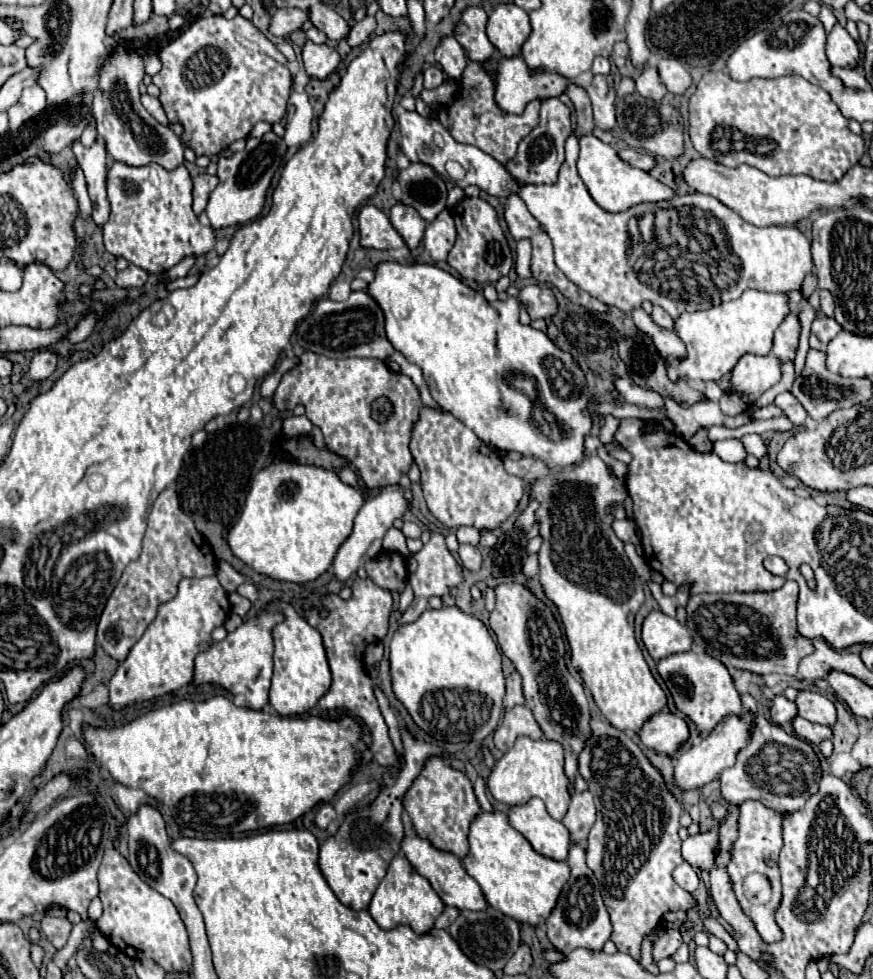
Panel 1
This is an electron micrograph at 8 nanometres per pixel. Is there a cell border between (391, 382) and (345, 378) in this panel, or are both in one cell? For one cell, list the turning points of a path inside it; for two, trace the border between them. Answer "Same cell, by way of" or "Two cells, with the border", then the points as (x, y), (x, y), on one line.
Same cell, by way of (368, 372)

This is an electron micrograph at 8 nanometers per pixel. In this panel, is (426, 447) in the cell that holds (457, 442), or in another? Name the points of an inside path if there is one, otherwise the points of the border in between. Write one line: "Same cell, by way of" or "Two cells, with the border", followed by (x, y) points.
Same cell, by way of (438, 438)

